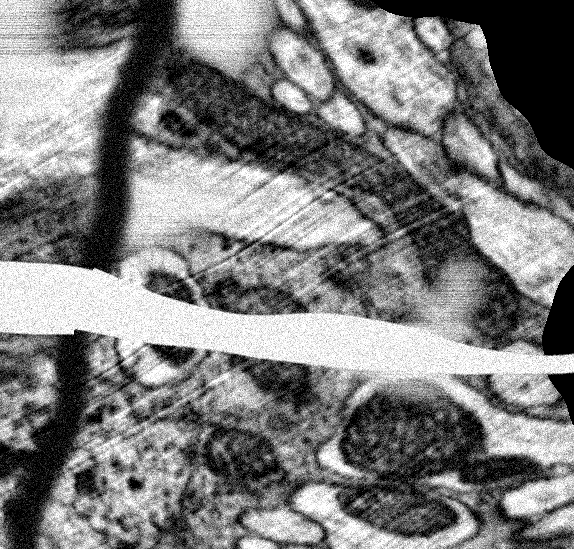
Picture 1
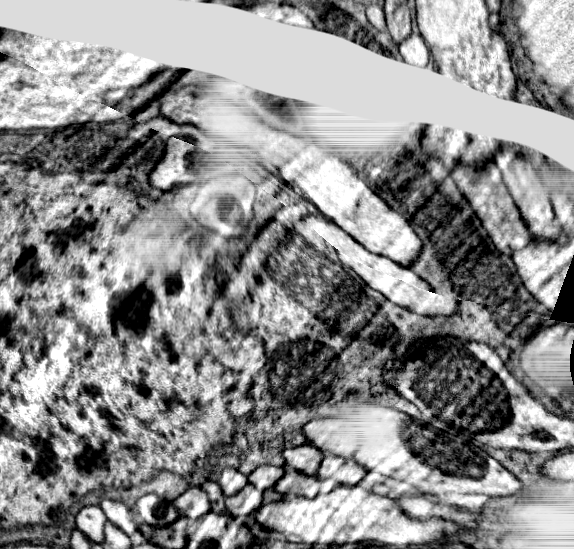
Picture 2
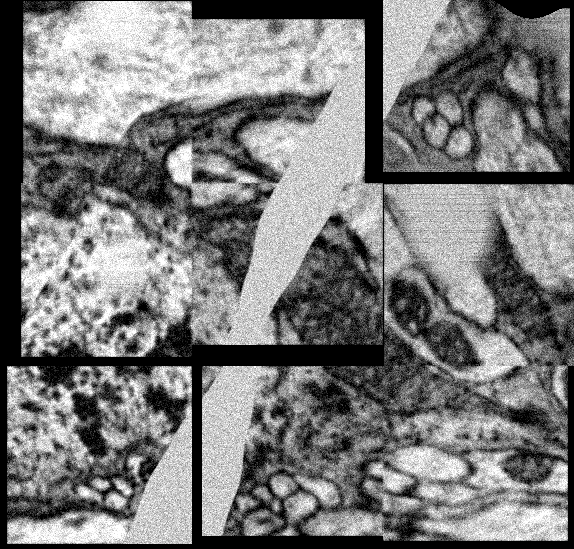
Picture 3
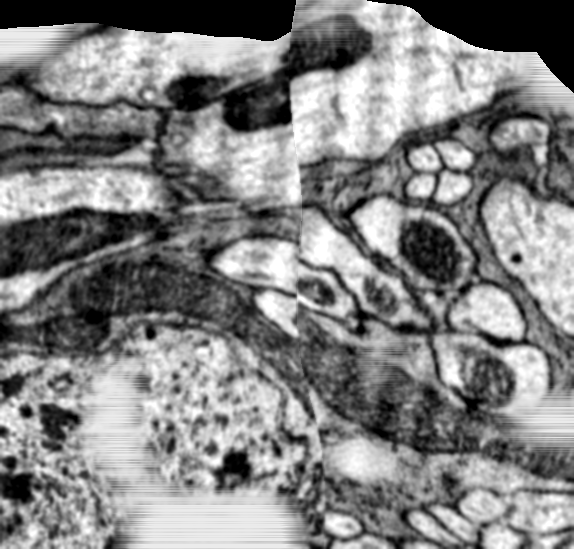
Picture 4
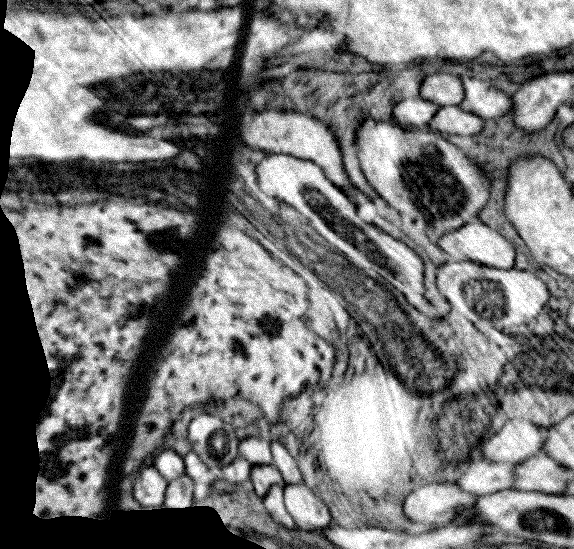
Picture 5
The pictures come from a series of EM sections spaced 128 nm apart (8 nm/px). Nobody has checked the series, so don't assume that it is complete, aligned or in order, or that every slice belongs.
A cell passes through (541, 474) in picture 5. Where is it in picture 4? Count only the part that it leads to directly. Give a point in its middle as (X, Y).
(499, 538)

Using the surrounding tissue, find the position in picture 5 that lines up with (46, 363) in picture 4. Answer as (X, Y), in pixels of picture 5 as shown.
(131, 212)

